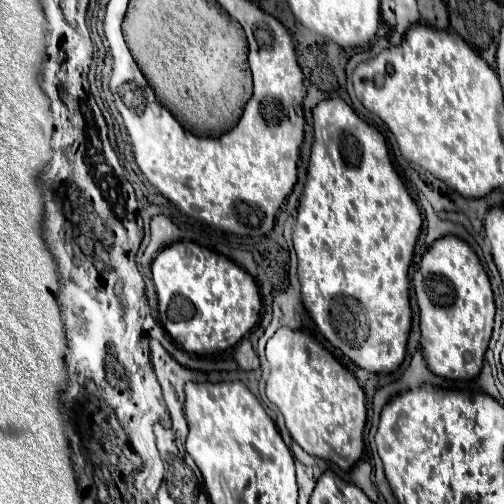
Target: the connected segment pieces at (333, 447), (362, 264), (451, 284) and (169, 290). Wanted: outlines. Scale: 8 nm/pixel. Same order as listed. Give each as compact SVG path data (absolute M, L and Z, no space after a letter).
M278 328L276 334L266 344L266 358L270 362L270 378L266 382L266 396L272 404L278 406L286 420L286 428L308 454L332 460L340 470L350 470L364 452L362 432L366 424L366 400L358 380L334 358L330 356L312 336L300 330Z
M326 98L314 110L314 144L308 178L294 226L297 274L302 284L302 302L320 334L368 372L394 372L406 354L412 326L408 268L420 234L420 210L394 170L382 134L366 124L342 98Z
M456 236L436 240L414 274L420 308L420 344L432 374L448 380L472 380L480 374L494 326L494 294L474 250Z
M188 240L166 246L152 262L160 322L190 354L210 354L236 346L260 320L262 300L254 278L226 256Z

